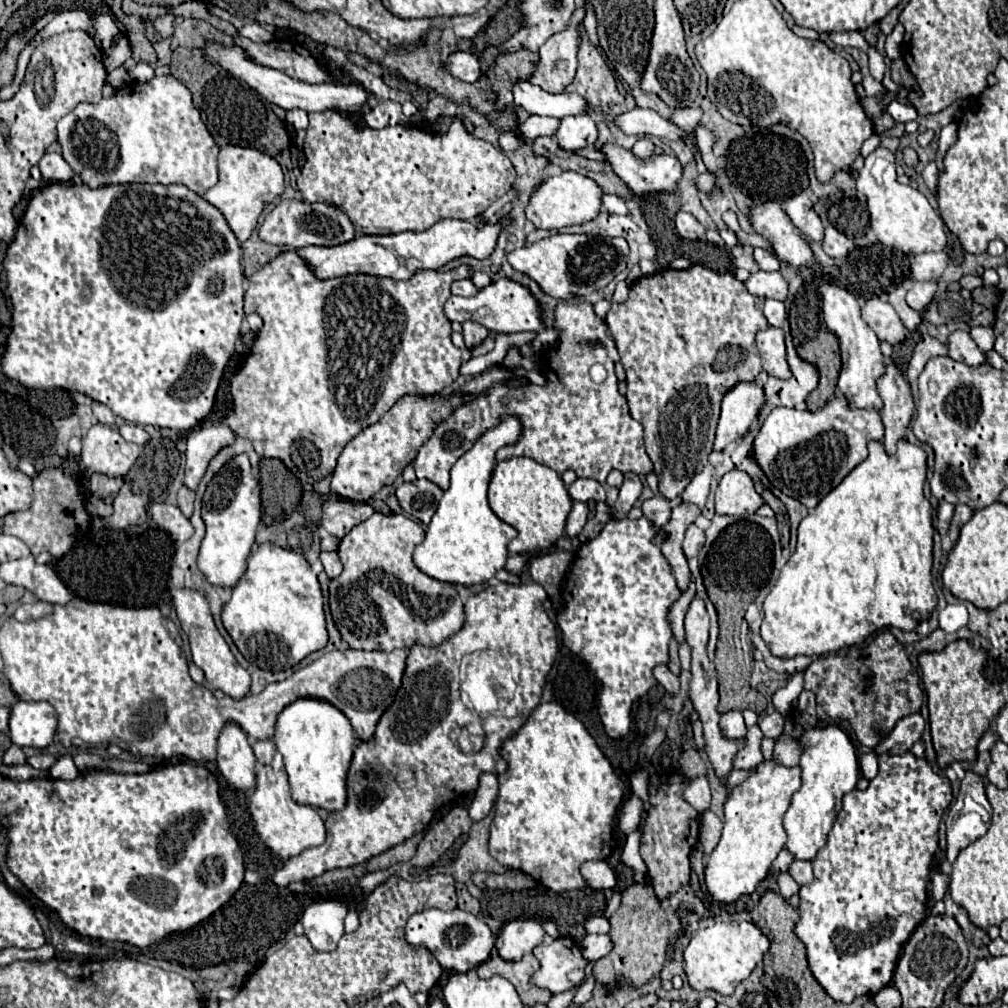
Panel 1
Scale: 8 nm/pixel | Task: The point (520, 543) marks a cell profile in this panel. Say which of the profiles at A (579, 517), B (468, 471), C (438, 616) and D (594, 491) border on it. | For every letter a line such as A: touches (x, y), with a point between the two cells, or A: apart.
A: touches (567, 516)
B: touches (496, 514)
C: apart
D: touches (568, 494)

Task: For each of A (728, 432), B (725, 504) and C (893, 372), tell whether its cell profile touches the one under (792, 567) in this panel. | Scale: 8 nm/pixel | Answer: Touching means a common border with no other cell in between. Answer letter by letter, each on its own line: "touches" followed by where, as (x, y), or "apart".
A: apart
B: apart
C: touches (895, 446)

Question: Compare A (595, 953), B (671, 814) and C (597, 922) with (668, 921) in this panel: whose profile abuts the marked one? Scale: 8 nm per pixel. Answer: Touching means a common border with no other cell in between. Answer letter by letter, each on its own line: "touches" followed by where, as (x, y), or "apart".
A: touches (611, 943)
B: touches (671, 893)
C: touches (609, 926)

